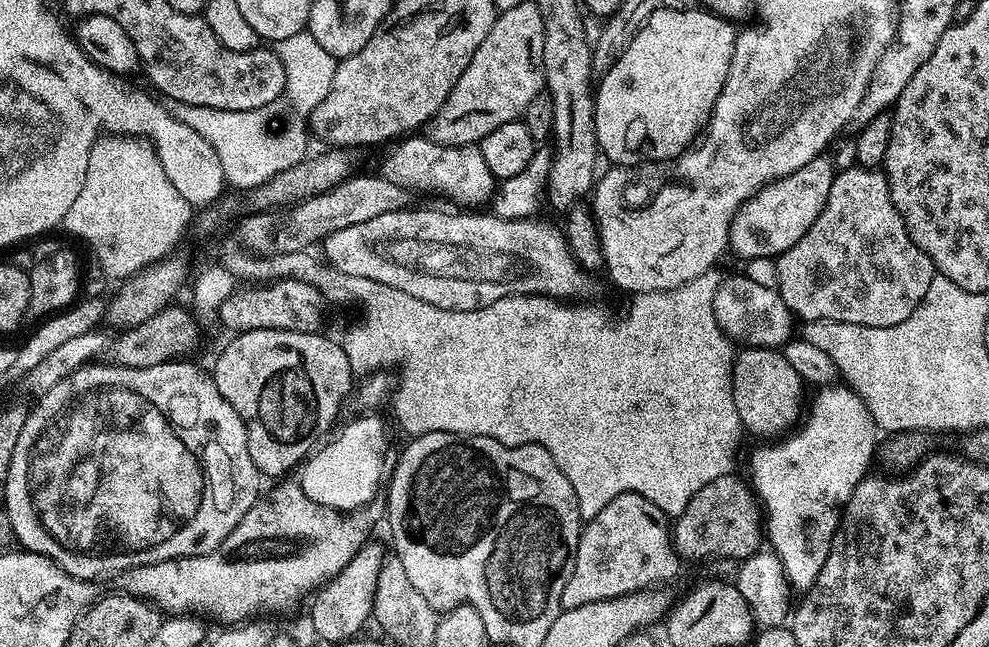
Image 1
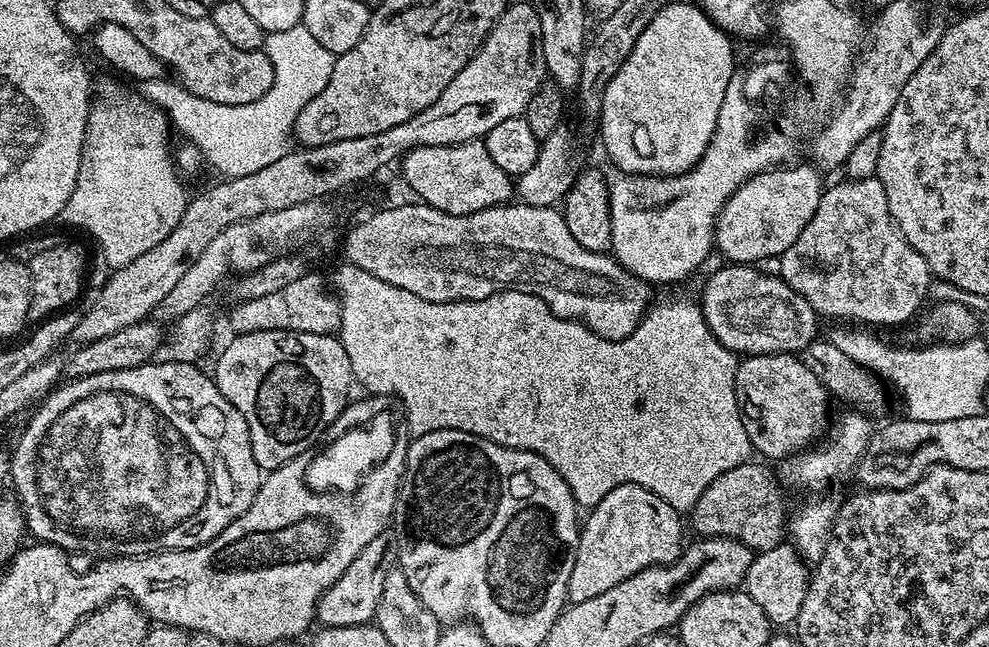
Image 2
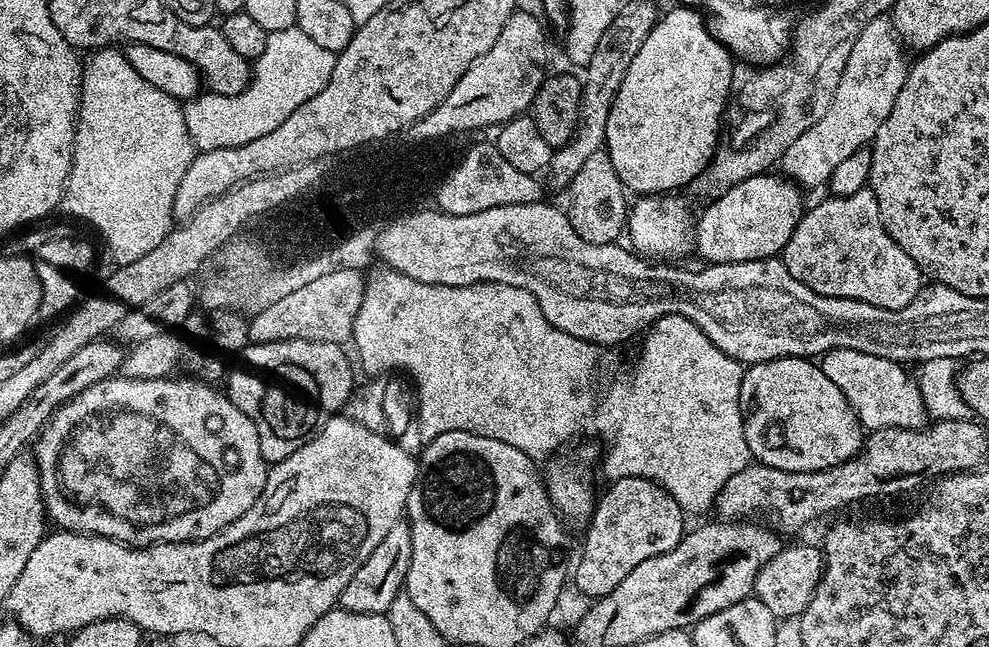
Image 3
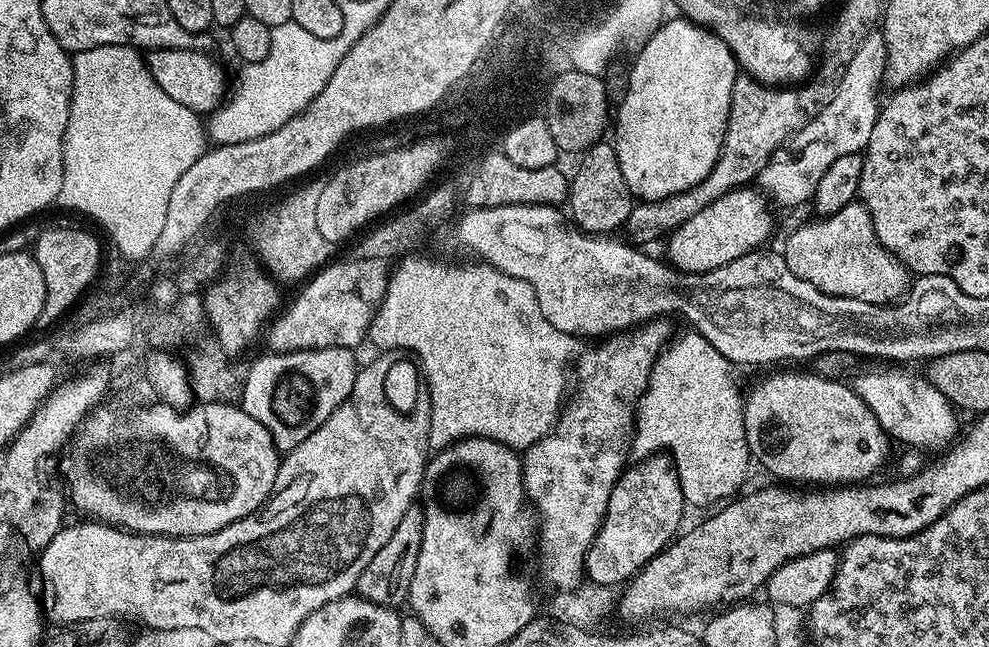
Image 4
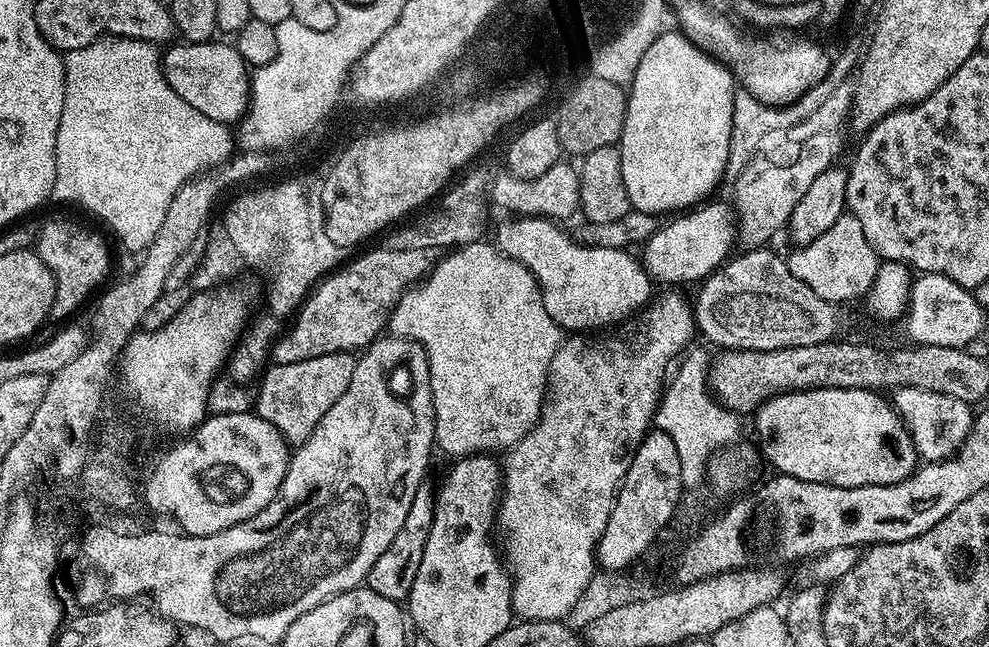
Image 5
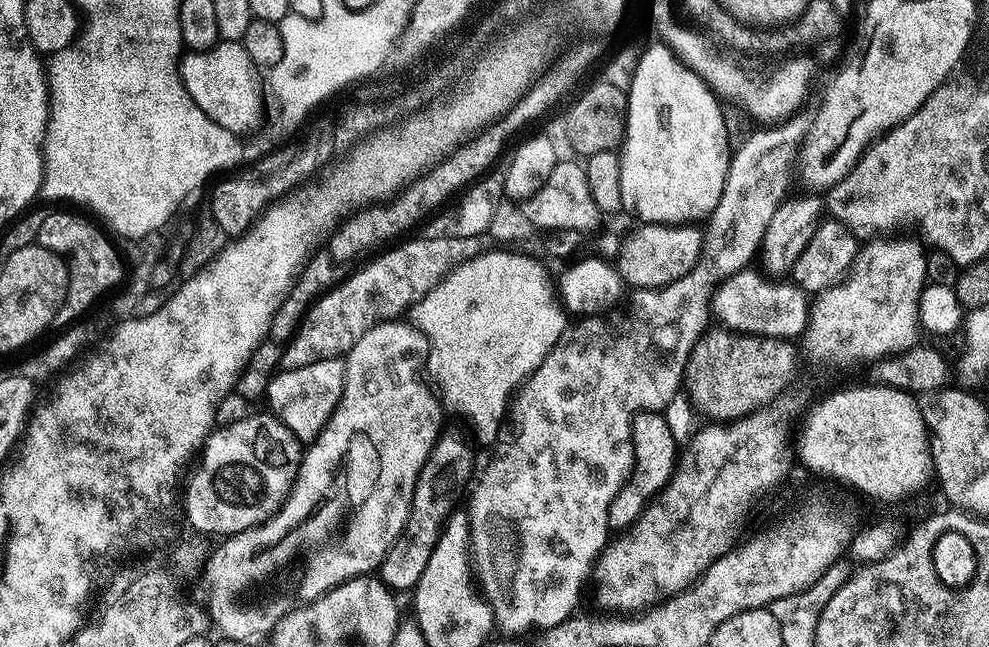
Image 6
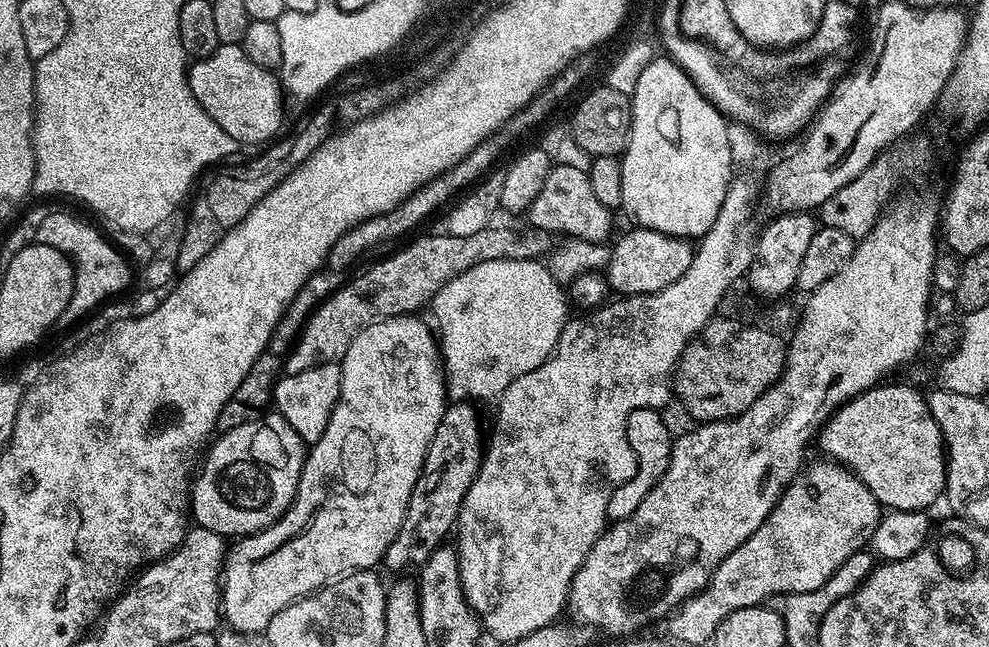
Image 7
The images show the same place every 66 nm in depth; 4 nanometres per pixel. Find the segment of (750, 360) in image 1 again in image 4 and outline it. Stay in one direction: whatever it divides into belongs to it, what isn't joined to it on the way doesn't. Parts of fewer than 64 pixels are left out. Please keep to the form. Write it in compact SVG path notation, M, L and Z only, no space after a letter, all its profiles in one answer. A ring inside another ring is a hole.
M772 370L769 376L764 376L752 389L747 389L744 396L744 425L746 426L746 442L748 443L748 451L756 460L769 472L772 476L777 476L780 482L796 482L792 480L809 480L812 486L838 486L841 484L852 484L855 482L864 482L872 476L884 463L888 460L888 440L889 433L885 432L884 427L878 422L878 418L874 418L874 414L866 406L866 402L862 402L862 398L858 398L858 394L847 383L841 382L839 379L813 374L811 371L800 372L776 372L780 370Z

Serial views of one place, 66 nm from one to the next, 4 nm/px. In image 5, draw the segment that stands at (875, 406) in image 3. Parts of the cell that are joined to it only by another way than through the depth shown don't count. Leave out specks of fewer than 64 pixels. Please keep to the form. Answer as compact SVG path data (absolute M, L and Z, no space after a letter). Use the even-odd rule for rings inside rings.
M898 388L891 393L890 403L908 425L917 457L928 462L948 459L964 443L972 429L973 409L966 402L946 394L934 394L930 390L917 388Z

